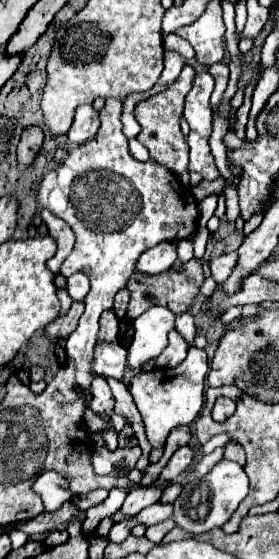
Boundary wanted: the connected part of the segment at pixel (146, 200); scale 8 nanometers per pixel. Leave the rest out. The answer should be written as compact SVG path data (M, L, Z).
M108 99L104 109L100 111L102 125L96 133L96 137L82 143L80 147L72 149L68 153L68 157L54 171L46 173L42 183L40 183L40 191L38 191L40 207L46 207L56 217L64 219L76 235L74 249L66 257L66 261L62 263L60 273L64 277L70 277L70 275L82 271L90 279L90 293L84 299L86 309L80 317L76 331L66 341L66 353L68 353L68 359L74 363L76 383L82 391L88 391L90 383L94 379L94 375L92 375L92 349L94 349L96 337L98 337L98 319L104 311L112 309L114 295L126 287L130 275L136 269L136 259L146 249L150 249L162 241L190 239L198 227L198 205L196 205L192 193L184 185L178 185L180 179L172 171L164 169L164 165L156 163L154 159L148 159L142 163L142 161L136 161L128 153L128 139L122 133L120 115L122 115L122 103L116 99Z

